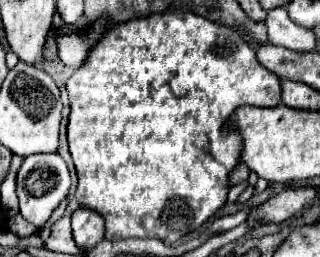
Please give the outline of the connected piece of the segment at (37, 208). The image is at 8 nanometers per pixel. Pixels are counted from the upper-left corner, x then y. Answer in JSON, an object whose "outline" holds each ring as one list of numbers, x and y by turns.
{"outline":[[32,154,26,156,20,170,18,170,18,200,20,200,20,214,32,222,36,228,44,226,50,218,52,210,68,196,70,190,70,172,66,162,60,154]]}

